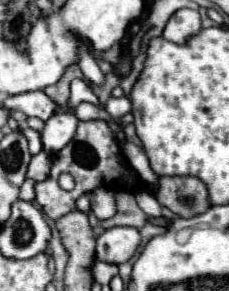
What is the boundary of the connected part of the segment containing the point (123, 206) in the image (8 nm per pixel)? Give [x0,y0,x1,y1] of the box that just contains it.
[103,192,147,228]

